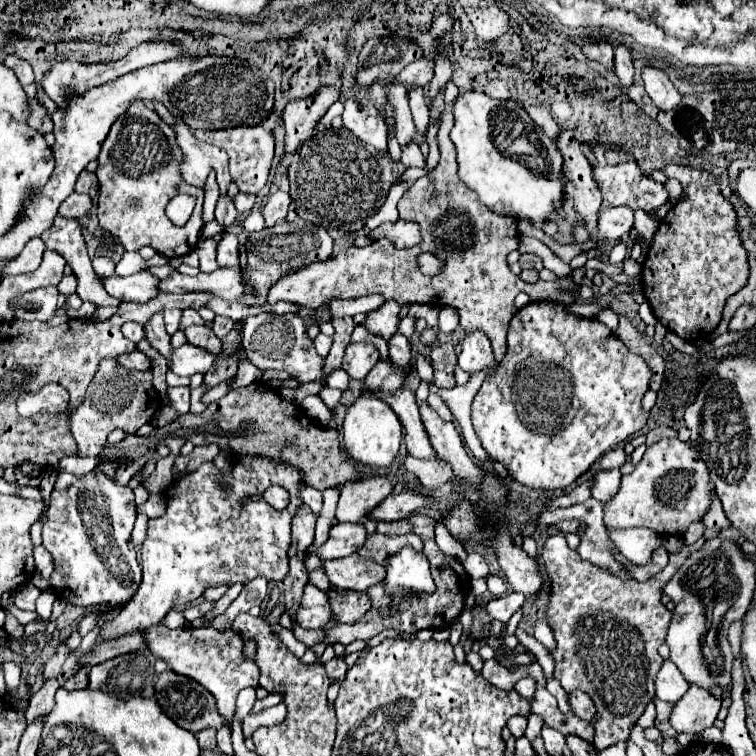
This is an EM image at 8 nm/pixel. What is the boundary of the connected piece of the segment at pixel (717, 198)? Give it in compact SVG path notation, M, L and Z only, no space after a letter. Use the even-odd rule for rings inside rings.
M670 164L662 172L668 178L680 180L686 198L678 202L658 224L654 242L642 264L642 290L646 294L648 304L652 306L654 316L658 318L658 322L662 322L663 326L670 328L678 336L691 336L692 333L698 335L701 329L703 337L707 334L709 338L714 328L720 324L724 302L734 292L742 290L742 284L746 284L746 276L748 276L746 248L742 246L742 240L738 236L738 216L734 206L722 196L720 186L710 172L702 168L682 166L682 164Z

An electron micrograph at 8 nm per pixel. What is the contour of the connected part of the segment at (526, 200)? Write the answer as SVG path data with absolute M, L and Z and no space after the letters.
M464 92L452 106L454 128L450 140L456 146L458 176L490 210L520 220L542 224L554 212L554 200L562 200L562 156L540 126L514 100L496 100L482 92Z

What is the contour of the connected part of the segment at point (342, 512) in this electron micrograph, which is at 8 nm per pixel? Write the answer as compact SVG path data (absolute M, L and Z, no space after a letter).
M372 476L368 480L344 484L336 508L338 522L360 522L366 512L370 512L370 508L374 510L390 492L392 484L388 476Z

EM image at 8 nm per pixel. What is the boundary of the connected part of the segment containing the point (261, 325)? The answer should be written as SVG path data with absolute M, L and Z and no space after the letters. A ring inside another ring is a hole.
M258 314L244 320L244 352L260 370L286 370L300 384L320 382L324 378L324 358L314 350L306 336L304 320L298 314Z

